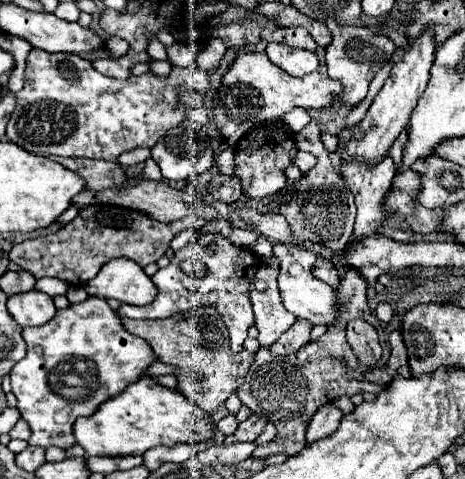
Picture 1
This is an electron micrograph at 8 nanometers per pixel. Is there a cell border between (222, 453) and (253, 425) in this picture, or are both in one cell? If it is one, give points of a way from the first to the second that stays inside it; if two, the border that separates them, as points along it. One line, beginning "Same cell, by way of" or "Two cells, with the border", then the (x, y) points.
Two cells, with the border (221, 441), (226, 444), (255, 442)

